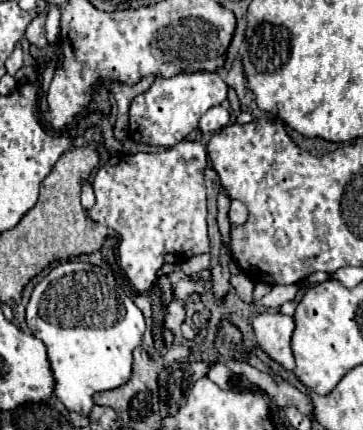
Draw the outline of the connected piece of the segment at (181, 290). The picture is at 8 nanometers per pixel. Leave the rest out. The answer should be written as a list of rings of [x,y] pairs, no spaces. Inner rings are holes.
[[[179,280],[179,282],[175,284],[175,290],[173,290],[173,294],[175,294],[177,300],[185,300],[185,298],[187,298],[189,294],[193,294],[193,292],[205,292],[205,290],[203,290],[203,282]]]

